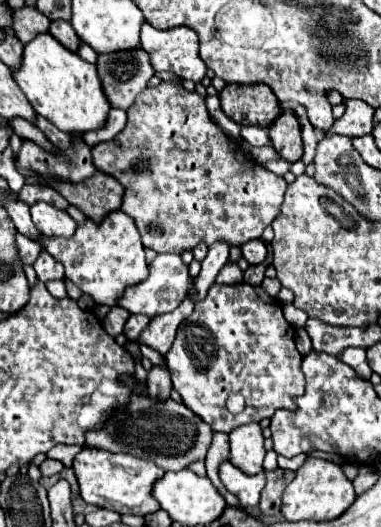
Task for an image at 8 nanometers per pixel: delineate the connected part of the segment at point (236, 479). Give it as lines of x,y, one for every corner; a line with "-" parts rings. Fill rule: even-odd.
223,461
219,467
219,479
227,491
239,497
243,507
255,507
265,487
265,473
247,475
239,471
231,461

